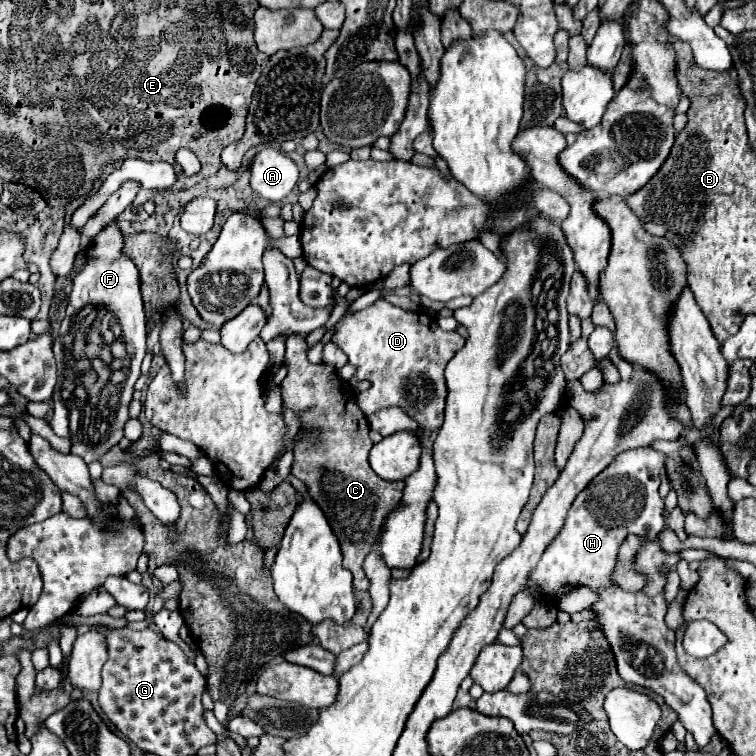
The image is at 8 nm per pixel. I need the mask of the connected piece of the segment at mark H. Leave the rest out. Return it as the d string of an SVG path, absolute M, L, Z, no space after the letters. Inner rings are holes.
M634 448L622 452L596 480L576 496L568 510L566 524L544 550L538 566L528 574L528 594L556 594L560 600L574 588L590 588L602 592L614 586L614 568L618 562L618 550L626 536L636 534L644 538L642 548L634 556L634 572L646 578L642 592L646 596L662 594L666 586L666 572L676 566L678 556L668 554L660 548L660 532L664 530L664 504L658 496L660 468L664 466L664 454L654 448Z

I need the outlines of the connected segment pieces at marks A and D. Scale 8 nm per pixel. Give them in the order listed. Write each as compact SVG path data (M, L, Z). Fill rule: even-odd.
M264 148L254 156L250 166L252 190L268 202L284 200L298 180L296 164L274 148Z
M378 298L372 306L358 310L354 314L342 316L340 322L336 322L332 342L348 356L348 364L356 368L356 376L352 376L350 384L356 388L358 382L370 380L372 386L366 392L356 394L356 404L360 410L370 416L372 412L378 412L380 408L392 408L400 406L412 420L420 424L422 432L438 430L444 420L444 404L446 404L446 380L444 380L444 368L450 362L450 358L466 344L466 340L458 332L444 332L436 324L436 320L426 312L408 312L402 310L384 298Z

